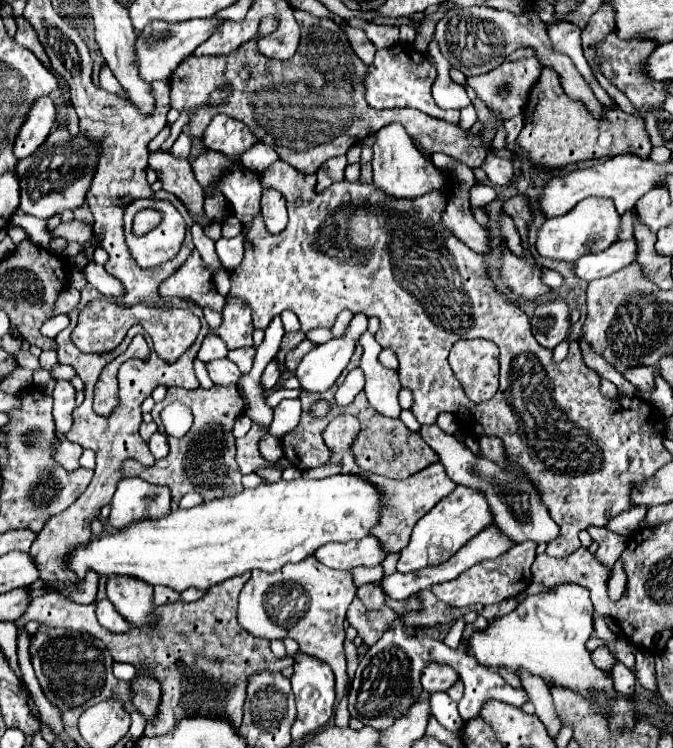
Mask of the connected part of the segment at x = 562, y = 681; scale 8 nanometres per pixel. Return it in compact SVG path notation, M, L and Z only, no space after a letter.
M560 583L548 591L528 595L512 613L492 619L486 629L476 629L468 639L460 641L460 649L474 655L482 667L506 667L514 675L518 675L518 671L528 671L530 675L542 677L550 687L570 689L600 707L608 719L610 731L632 731L642 717L636 709L638 701L634 693L624 695L616 691L612 673L594 665L592 651L586 647L592 633L594 609L590 591L578 583Z

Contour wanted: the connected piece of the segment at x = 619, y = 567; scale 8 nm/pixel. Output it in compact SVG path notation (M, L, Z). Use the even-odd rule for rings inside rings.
M620 556L614 564L612 577L608 583L609 595L612 601L617 601L621 597L625 589L626 580L627 577L623 570L622 557Z

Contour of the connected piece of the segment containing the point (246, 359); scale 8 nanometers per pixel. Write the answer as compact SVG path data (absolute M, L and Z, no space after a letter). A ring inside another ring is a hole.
M242 347L242 349L230 351L230 353L228 353L228 359L234 361L242 373L248 373L250 367L252 367L254 355L256 355L256 347Z

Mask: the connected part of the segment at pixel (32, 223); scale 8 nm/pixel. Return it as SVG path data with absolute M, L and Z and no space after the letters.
M20 209L12 216L11 224L22 227L30 235L33 243L40 247L47 248L52 239L51 233L46 227L47 220L25 214Z

